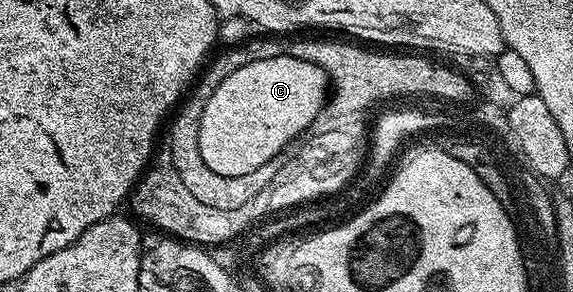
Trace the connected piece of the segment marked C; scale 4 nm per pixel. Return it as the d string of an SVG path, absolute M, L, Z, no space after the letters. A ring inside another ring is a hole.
M289 56L259 59L255 63L247 63L247 67L239 67L239 71L231 71L231 75L227 75L227 79L223 79L223 83L219 83L219 87L215 89L211 99L207 101L206 110L203 111L202 123L199 127L199 150L203 155L204 162L207 163L207 167L218 175L223 176L247 175L249 172L255 171L256 168L267 163L285 144L291 143L292 140L295 140L309 127L310 123L324 107L330 89L330 78L319 66L316 66L315 63L303 62L301 59Z

